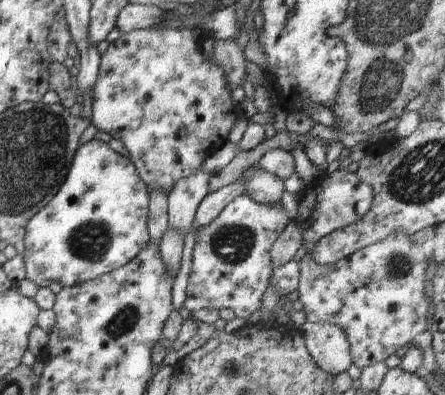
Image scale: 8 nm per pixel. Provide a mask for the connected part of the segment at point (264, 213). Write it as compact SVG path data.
M245 193L237 196L235 200L231 200L197 235L193 247L191 272L186 287L185 308L190 312L201 308L215 308L215 310L229 308L235 312L237 318L249 320L249 316L261 308L263 293L267 290L273 274L270 257L272 243L276 241L280 232L285 230L288 222L291 220L287 218L281 203L259 204Z

